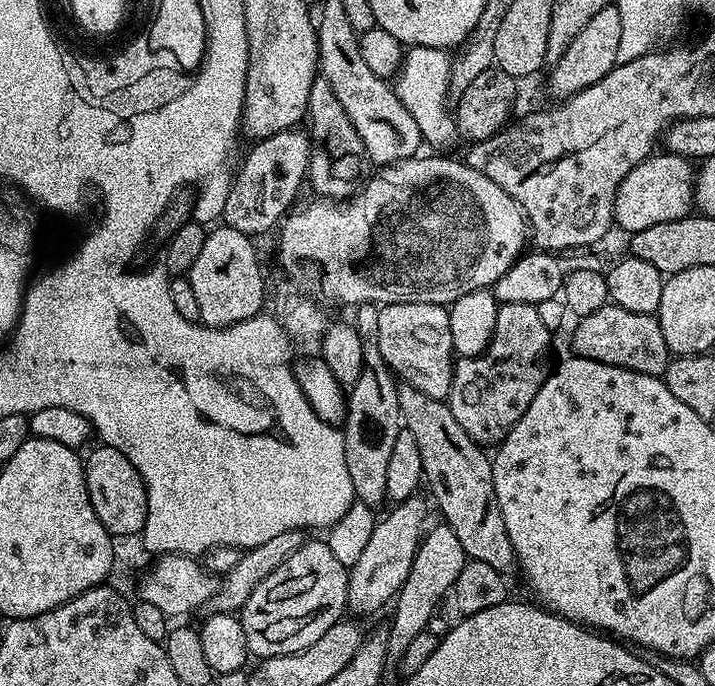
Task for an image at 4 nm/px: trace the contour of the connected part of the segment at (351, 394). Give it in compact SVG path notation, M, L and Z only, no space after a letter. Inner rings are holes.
M362 303L353 312L352 325L362 338L363 370L358 376L358 382L351 385L348 392L340 451L344 458L342 468L353 495L361 503L374 508L387 499L387 467L402 421L398 406L398 384L378 347L379 305Z

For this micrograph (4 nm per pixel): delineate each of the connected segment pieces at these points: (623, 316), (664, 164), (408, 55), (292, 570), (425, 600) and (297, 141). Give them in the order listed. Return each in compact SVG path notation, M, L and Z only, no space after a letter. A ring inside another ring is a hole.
M607 302L589 316L579 317L578 324L576 333L570 336L570 348L575 355L647 376L663 377L668 368L670 353L662 336L662 326L655 315L634 314L630 310L622 310L622 306Z
M664 150L648 156L622 178L616 191L612 218L615 227L625 234L646 230L646 226L658 226L658 222L670 222L689 215L694 208L694 164L687 156L676 156Z
M413 48L405 51L398 75L394 80L396 94L402 106L410 110L414 122L418 122L418 130L426 141L427 147L440 150L443 144L457 139L455 115L450 113L450 97L448 83L452 69L452 56L443 48ZM397 79L397 80L396 80ZM449 103L449 104L448 104Z
M309 539L290 558L278 566L266 578L254 586L250 598L246 598L243 608L238 615L242 622L242 630L246 634L248 651L253 657L281 656L282 654L294 654L298 650L306 650L326 630L330 630L332 624L337 623L345 615L348 606L348 568L330 551L330 546L323 540Z
M437 524L437 528L429 527L423 533L418 550L414 554L414 562L410 566L410 574L391 605L392 621L386 625L388 657L384 663L385 669L399 669L402 654L406 654L406 646L410 646L410 641L417 634L429 631L431 624L428 623L431 622L440 599L455 589L458 574L462 574L464 569L466 557L462 550L462 542L458 542L458 534L454 534L454 530L450 530L448 524Z
M287 128L265 140L251 145L244 160L244 180L233 183L226 198L223 223L251 238L258 237L272 226L279 225L290 209L297 203L300 187L305 187L308 163L311 162L312 146L307 131ZM292 204L292 205L291 205Z

